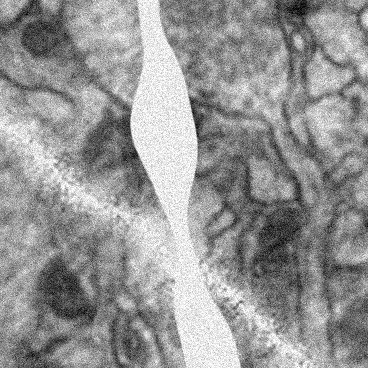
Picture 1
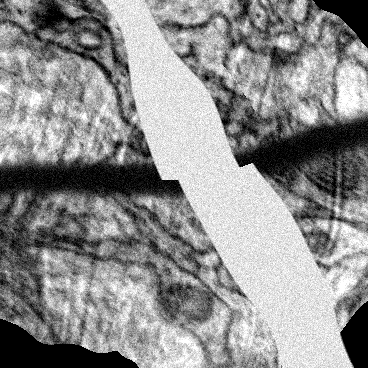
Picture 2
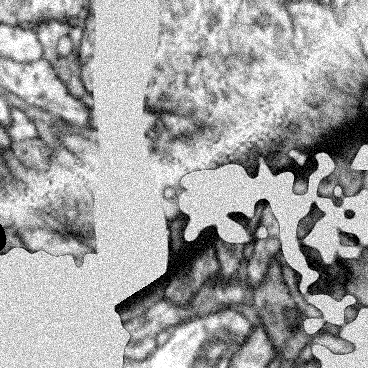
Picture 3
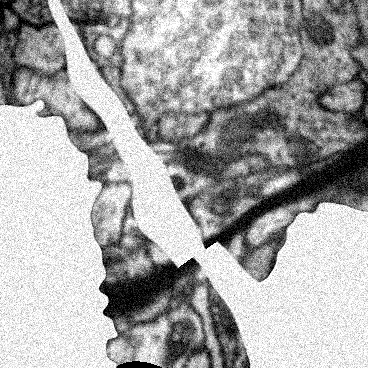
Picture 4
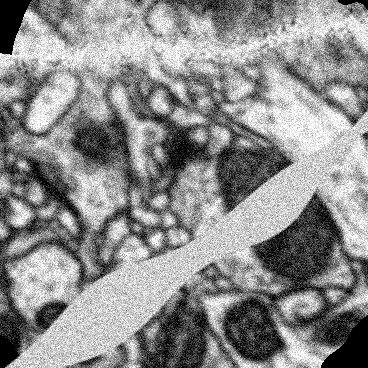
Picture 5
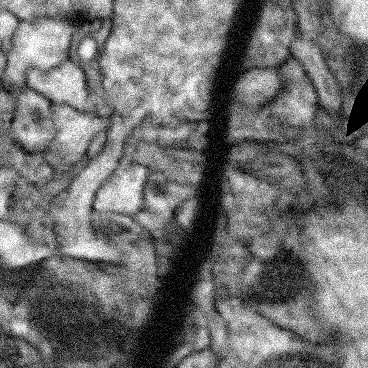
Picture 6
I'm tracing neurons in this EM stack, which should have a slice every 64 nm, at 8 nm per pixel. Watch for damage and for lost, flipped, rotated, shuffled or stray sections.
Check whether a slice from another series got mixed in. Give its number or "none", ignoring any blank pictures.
5

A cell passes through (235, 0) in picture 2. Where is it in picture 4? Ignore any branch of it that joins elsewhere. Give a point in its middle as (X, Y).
(49, 48)

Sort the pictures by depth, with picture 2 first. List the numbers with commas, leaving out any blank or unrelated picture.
2, 1, 6, 4, 3

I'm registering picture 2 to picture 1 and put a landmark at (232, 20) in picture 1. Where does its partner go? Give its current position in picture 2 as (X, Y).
(25, 97)

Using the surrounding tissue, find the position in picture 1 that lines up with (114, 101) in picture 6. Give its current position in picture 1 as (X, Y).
(278, 90)

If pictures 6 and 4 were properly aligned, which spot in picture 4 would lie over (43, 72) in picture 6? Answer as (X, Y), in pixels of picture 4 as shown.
(35, 81)

